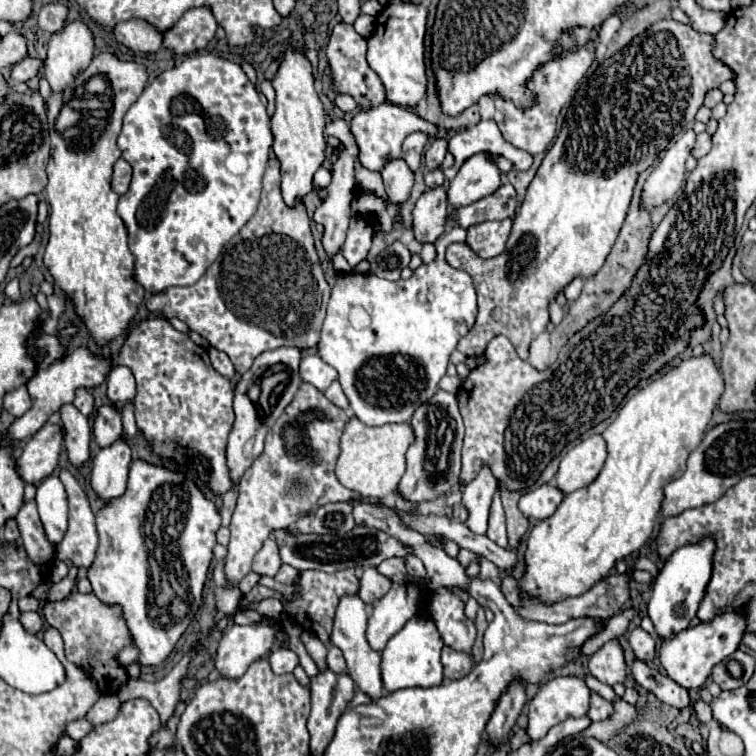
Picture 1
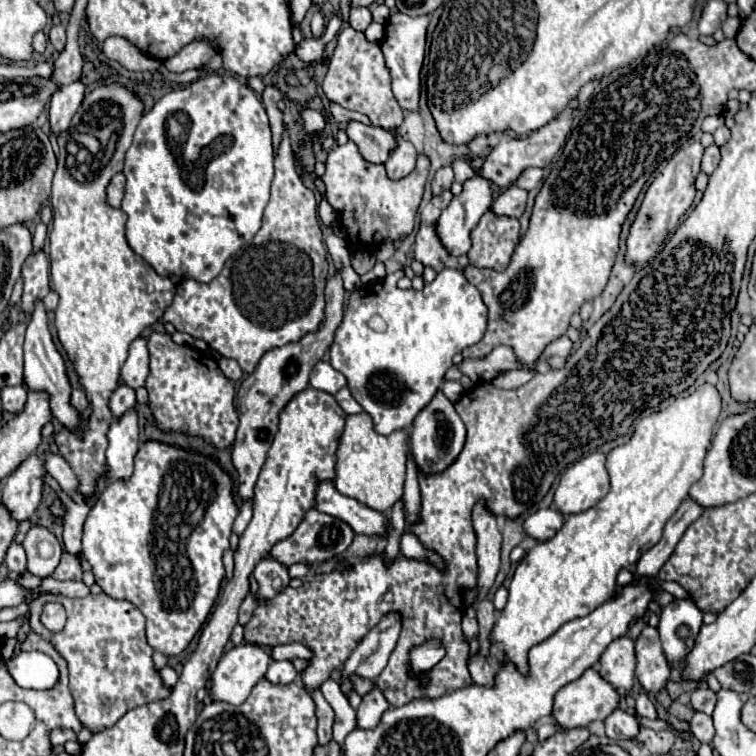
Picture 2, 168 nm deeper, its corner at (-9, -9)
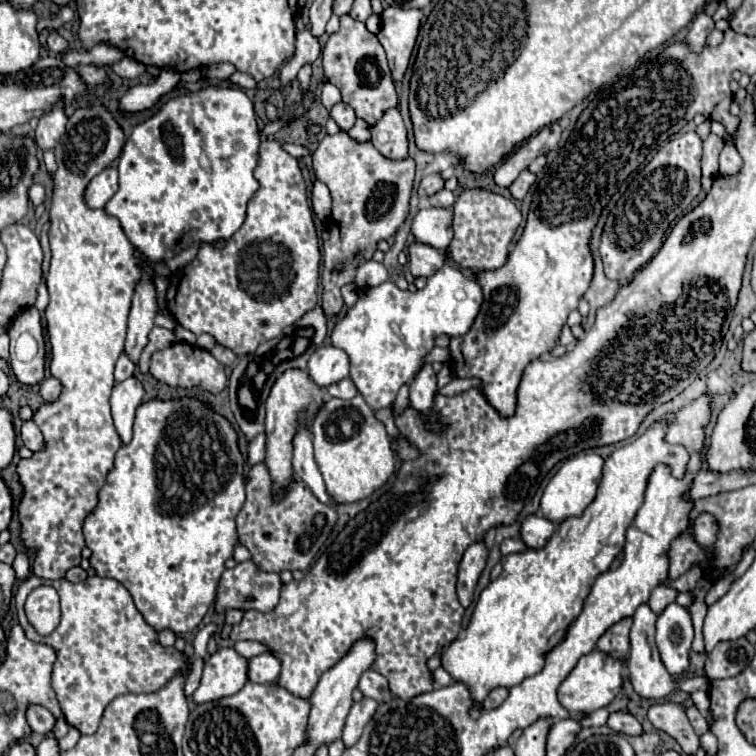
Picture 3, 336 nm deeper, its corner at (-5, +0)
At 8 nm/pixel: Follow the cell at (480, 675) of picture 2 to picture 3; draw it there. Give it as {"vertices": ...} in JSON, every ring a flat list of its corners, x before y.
{"vertices":[[493,688,483,702,483,708,497,708,507,698,507,694,509,694,507,688]]}

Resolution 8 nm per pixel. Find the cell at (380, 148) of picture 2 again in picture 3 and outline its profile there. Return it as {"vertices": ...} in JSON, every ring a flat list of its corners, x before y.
{"vertices":[[339,102,339,104,333,106,333,110,331,110,331,118,333,118,333,120,339,124,339,128,345,130,345,132,351,130,353,124,355,124,355,120,357,120,355,110,353,110,351,106,343,104,343,102]]}

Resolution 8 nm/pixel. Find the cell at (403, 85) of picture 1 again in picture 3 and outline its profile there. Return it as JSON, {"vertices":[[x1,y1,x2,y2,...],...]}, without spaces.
{"vertices":[[385,8,381,14,381,30,377,34,383,44,395,82,401,82,409,66,411,52,421,24,421,10,403,10,403,8]]}

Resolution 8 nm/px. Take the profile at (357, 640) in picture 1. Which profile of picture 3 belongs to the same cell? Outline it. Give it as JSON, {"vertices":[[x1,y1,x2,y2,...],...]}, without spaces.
{"vertices":[[363,698,361,702,355,702,351,706,349,716,345,720,345,728,343,728,343,742,347,748,353,746,353,742,357,742,363,726,369,722,369,718,375,714,375,710,377,710,377,702,373,698]]}

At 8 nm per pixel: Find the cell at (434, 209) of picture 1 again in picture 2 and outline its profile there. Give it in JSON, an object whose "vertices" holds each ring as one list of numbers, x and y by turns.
{"vertices":[[435,225,419,227,415,241,415,259,421,261,425,267,433,267,437,273,441,271,441,267,453,267,457,271,463,271,467,267,467,261,461,261,461,257,453,257,447,253,435,233]]}

